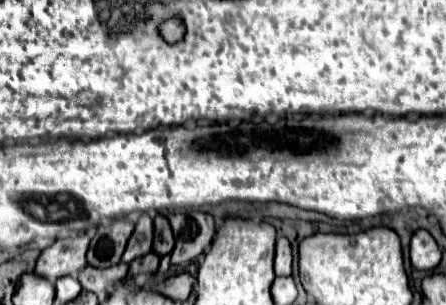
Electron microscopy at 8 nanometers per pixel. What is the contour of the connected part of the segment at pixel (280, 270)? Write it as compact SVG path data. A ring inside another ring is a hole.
M277 238L275 250L275 274L277 276L291 276L293 272L293 254L287 238Z

